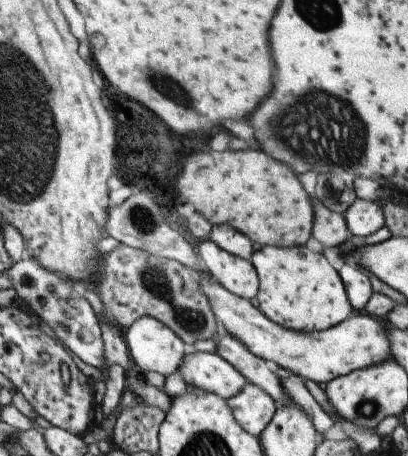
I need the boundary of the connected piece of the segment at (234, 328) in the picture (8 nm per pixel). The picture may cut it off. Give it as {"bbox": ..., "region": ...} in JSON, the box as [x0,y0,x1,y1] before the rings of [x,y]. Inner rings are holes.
{"bbox":[193,271,392,384],"region":[[[207,271],[199,275],[196,272],[193,274],[197,280],[196,286],[207,298],[213,316],[224,326],[230,336],[238,339],[238,342],[241,342],[256,358],[272,360],[280,368],[290,370],[292,375],[298,375],[303,380],[326,384],[353,370],[378,365],[392,359],[389,342],[385,335],[384,320],[360,314],[360,316],[348,317],[326,330],[295,331],[268,320],[252,306],[248,299],[229,293]]]}

